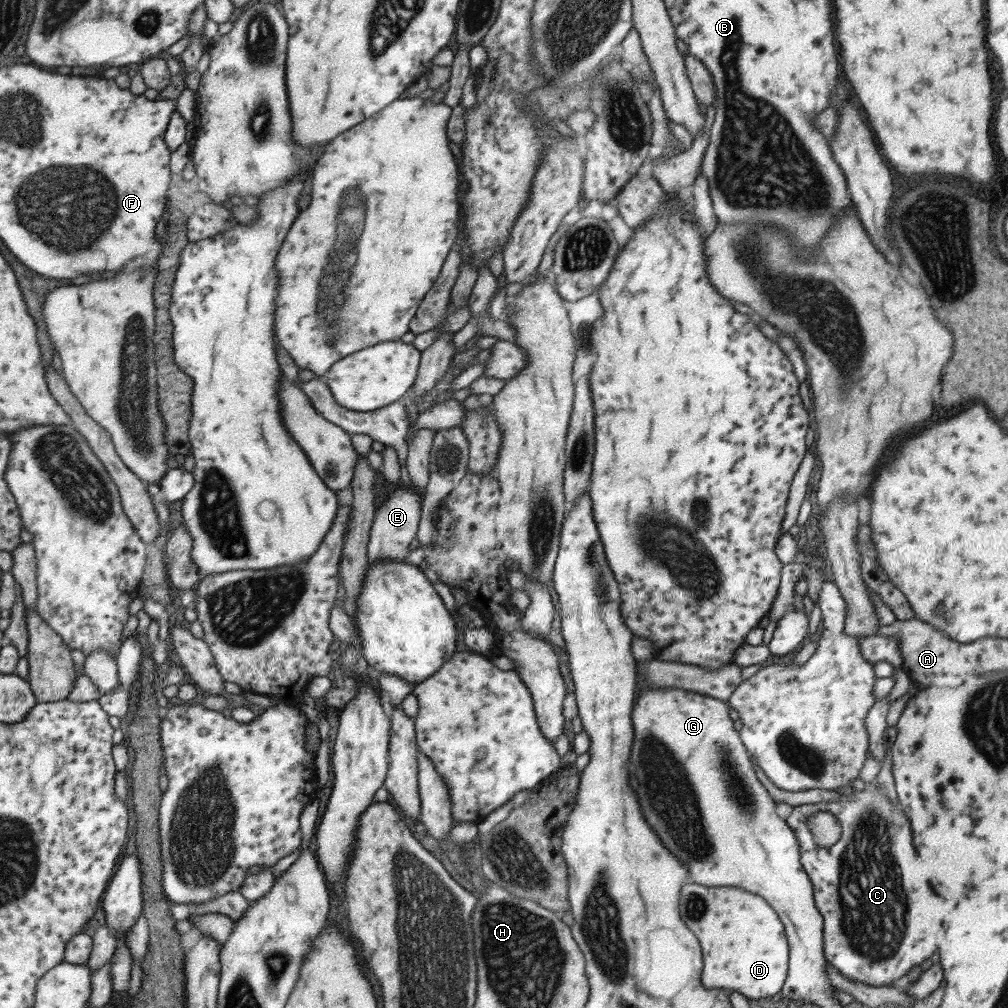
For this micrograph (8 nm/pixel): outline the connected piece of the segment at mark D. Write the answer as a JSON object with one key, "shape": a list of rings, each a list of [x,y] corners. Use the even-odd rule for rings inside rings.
{"shape":[[[685,884],[679,894],[679,918],[699,940],[703,952],[703,988],[729,988],[751,1000],[771,997],[780,991],[787,972],[788,944],[782,922],[763,898],[740,888],[705,888],[701,884]]]}

